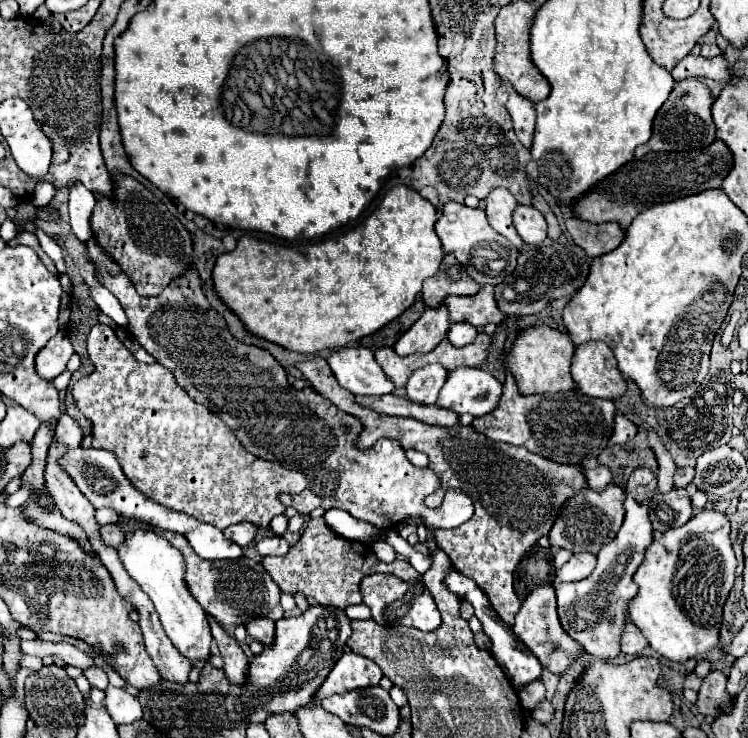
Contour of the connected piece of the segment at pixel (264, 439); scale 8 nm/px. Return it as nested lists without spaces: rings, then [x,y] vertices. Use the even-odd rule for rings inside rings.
[[[94,238],[88,240],[86,246],[88,256],[100,272],[100,282],[122,304],[136,340],[148,354],[152,354],[162,366],[166,366],[174,374],[176,382],[188,392],[188,396],[194,402],[206,404],[214,414],[218,414],[250,454],[264,460],[280,462],[284,468],[306,474],[306,492],[300,492],[298,496],[280,494],[284,506],[292,506],[300,514],[310,514],[314,508],[340,508],[352,514],[356,520],[372,524],[378,532],[386,532],[410,516],[430,514],[430,508],[424,506],[424,498],[438,488],[440,480],[436,478],[436,474],[430,468],[416,468],[414,464],[410,464],[400,442],[392,438],[378,440],[378,444],[372,446],[368,452],[356,450],[354,436],[360,434],[360,420],[338,410],[334,404],[330,404],[328,398],[316,394],[310,386],[306,386],[304,390],[294,390],[292,384],[288,384],[284,368],[272,358],[270,352],[236,340],[230,334],[224,316],[208,304],[208,298],[200,286],[202,280],[196,270],[184,274],[180,280],[174,280],[160,296],[142,298],[136,294],[128,276],[118,268],[116,262],[110,260],[110,256],[104,254],[104,250],[100,250]],[[420,484],[432,484],[432,488],[420,492]]]

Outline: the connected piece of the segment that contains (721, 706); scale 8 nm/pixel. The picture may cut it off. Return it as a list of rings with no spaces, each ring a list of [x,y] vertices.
[[[712,670],[700,686],[696,708],[704,716],[720,716],[726,712],[726,708],[732,706],[732,696],[726,692],[726,674]]]

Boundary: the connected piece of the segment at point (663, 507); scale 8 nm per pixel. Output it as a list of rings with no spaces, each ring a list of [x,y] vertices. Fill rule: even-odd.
[[[676,488],[668,494],[656,494],[650,500],[650,522],[654,536],[660,536],[670,528],[684,526],[692,516],[694,508],[686,488]]]

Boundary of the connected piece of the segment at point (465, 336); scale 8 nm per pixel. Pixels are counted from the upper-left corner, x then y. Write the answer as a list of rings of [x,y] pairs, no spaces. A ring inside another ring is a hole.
[[[452,324],[450,332],[448,332],[448,340],[452,346],[456,348],[464,348],[468,344],[472,344],[478,336],[478,330],[472,328],[472,324]]]

